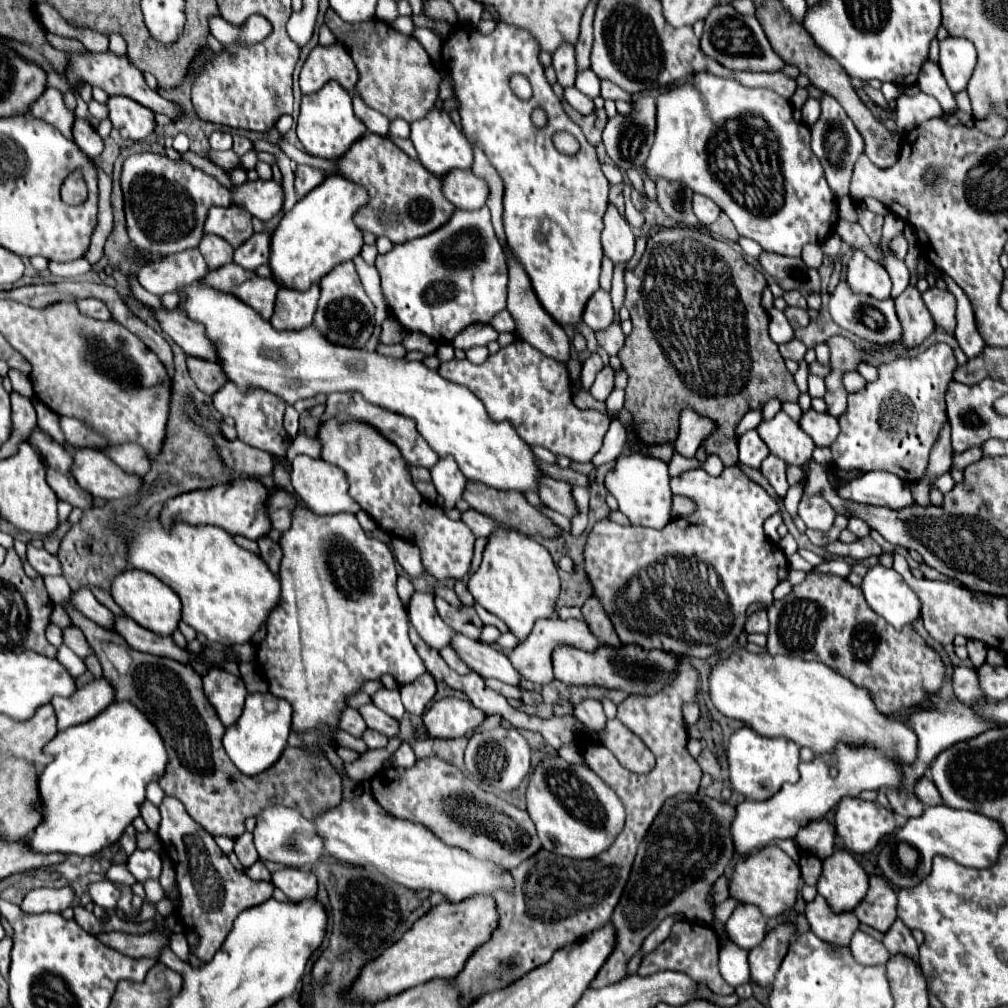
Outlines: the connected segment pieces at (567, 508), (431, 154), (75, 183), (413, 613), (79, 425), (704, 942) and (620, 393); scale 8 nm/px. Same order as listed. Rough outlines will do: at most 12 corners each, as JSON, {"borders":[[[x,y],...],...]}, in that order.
{"borders":[[[547,476],[539,496],[567,518],[579,514],[571,486]],[[441,108],[411,124],[419,162],[437,176],[473,152]],[[80,170],[72,172],[61,187],[61,198],[79,205],[87,198]],[[415,592],[409,618],[435,650],[457,634],[437,614],[433,594]],[[61,416],[65,440],[73,446],[105,446],[81,420]],[[675,922],[639,966],[679,970],[715,994],[735,990],[717,968],[719,938],[707,924]],[[615,388],[605,404],[611,420],[624,406],[625,391]]]}

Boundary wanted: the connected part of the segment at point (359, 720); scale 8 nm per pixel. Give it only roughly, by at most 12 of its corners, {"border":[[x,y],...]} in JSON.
{"border":[[347,708],[339,728],[361,738],[367,730],[359,710]]}

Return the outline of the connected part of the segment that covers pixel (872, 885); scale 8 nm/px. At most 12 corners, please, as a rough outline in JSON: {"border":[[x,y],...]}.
{"border":[[879,874],[855,908],[863,924],[885,932],[897,918],[897,892]]}

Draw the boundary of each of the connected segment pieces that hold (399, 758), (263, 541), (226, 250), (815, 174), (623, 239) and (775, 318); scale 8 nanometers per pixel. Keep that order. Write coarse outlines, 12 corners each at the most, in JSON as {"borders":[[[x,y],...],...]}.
{"borders":[[[407,742],[391,756],[393,766],[411,768],[415,764],[413,748]],[[259,538],[261,558],[277,574],[281,562],[279,544]],[[215,234],[199,244],[209,270],[233,260],[233,248]],[[699,72],[643,168],[801,256],[837,198],[789,100]],[[613,204],[605,212],[601,244],[613,264],[635,254],[635,236]],[[773,308],[769,335],[776,344],[789,342],[794,330],[783,311]]]}

